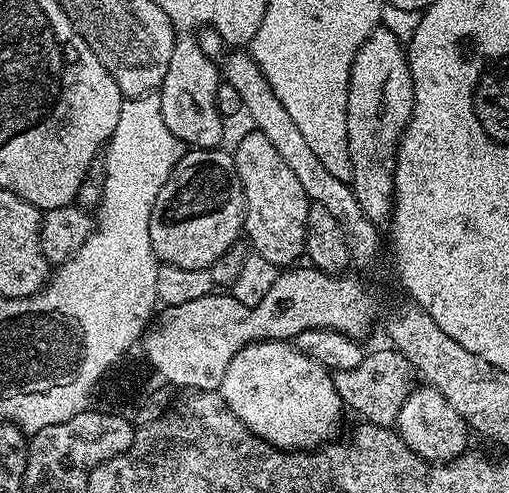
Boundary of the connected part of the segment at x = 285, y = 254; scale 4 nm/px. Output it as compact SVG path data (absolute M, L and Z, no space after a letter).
M250 131L238 143L237 149L232 150L232 154L245 196L243 233L252 252L278 267L289 267L300 262L297 260L302 260L305 252L307 215L311 202L295 177L295 171L291 171L283 155L279 155L275 143L271 143L267 135L256 131Z

